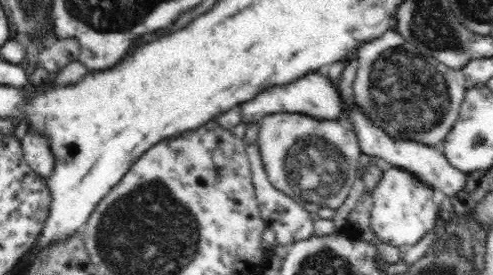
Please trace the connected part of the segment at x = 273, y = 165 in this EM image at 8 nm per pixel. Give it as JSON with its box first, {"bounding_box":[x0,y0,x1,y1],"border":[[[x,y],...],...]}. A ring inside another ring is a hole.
{"bounding_box":[255,112,362,213],"border":[[[279,112],[265,116],[257,124],[259,136],[255,143],[259,146],[267,177],[273,187],[290,196],[310,213],[316,213],[323,205],[337,209],[344,203],[356,178],[359,177],[359,157],[362,155],[356,135],[346,122],[316,120],[305,114]]]}

